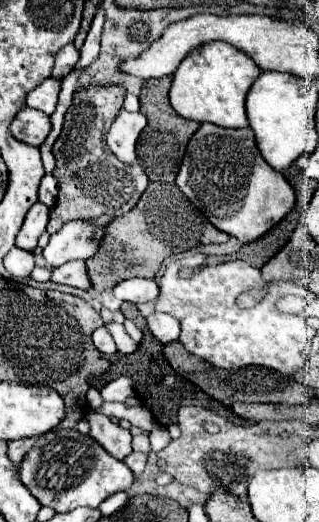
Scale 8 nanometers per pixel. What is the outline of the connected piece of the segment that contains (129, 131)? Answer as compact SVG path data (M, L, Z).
M121 109L117 119L113 121L109 133L107 133L107 145L113 151L113 155L127 163L127 165L137 165L137 137L145 129L147 119L143 113L129 113Z

